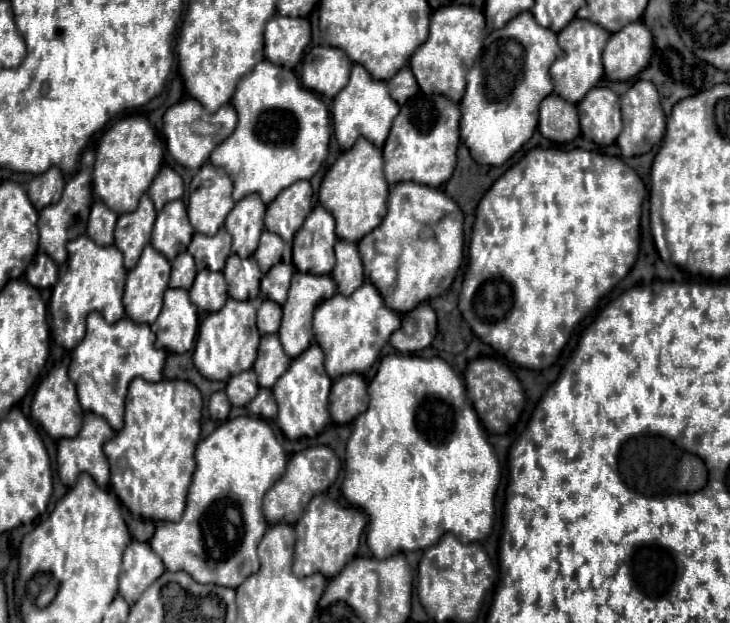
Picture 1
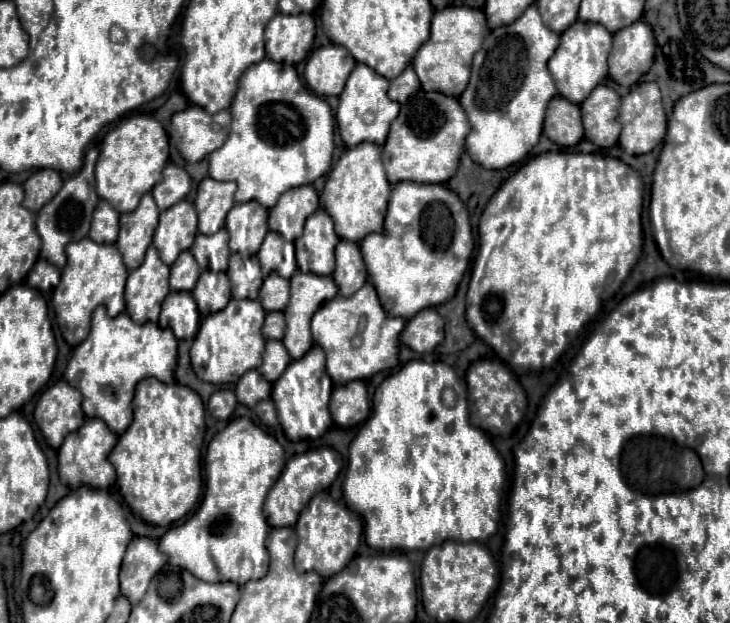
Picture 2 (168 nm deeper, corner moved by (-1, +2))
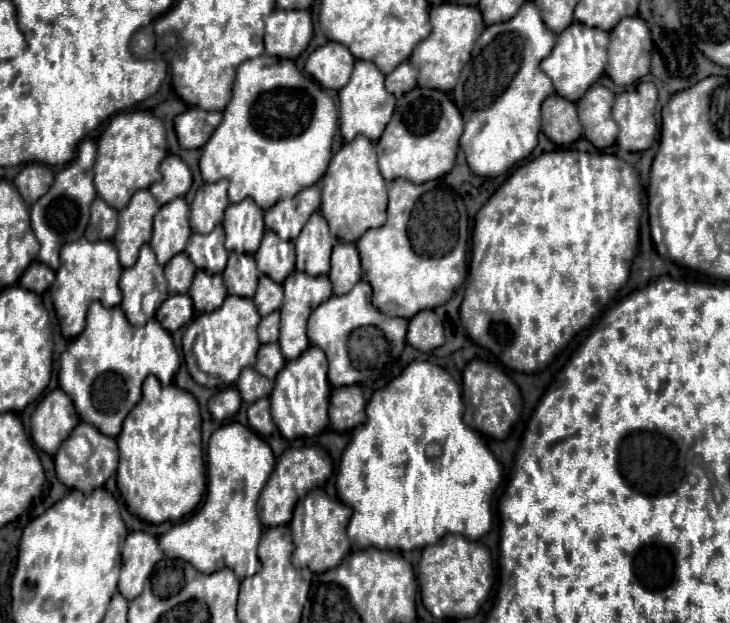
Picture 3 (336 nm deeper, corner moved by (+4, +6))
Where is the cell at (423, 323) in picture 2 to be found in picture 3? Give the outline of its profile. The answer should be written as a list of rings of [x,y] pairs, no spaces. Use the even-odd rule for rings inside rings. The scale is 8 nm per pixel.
[[[432,310],[418,312],[418,316],[410,318],[406,340],[420,352],[430,352],[430,350],[442,346],[444,344],[442,320]]]

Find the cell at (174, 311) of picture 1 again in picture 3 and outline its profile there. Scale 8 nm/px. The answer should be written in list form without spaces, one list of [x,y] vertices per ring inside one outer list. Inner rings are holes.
[[[172,294],[168,296],[156,312],[156,320],[168,330],[174,332],[186,326],[194,318],[194,306],[188,294]]]

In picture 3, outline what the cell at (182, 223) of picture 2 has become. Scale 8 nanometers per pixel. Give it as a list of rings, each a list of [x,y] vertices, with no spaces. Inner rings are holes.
[[[174,198],[172,202],[164,204],[154,216],[154,232],[150,246],[154,248],[160,266],[164,266],[178,252],[184,252],[186,242],[192,234],[188,216],[190,210],[184,198]]]

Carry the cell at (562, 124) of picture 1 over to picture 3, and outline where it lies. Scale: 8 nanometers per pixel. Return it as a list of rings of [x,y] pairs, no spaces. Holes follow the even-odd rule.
[[[552,94],[542,102],[542,132],[554,144],[572,144],[582,136],[576,104]]]

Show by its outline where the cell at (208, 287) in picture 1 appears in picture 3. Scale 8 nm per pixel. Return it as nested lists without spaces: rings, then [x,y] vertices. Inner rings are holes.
[[[198,270],[188,294],[194,302],[196,312],[214,312],[214,308],[220,308],[222,300],[226,298],[226,286],[220,274]]]

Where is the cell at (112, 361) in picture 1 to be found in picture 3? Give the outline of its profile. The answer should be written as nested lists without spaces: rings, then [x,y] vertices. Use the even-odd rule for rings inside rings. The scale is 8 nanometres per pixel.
[[[94,302],[88,308],[86,316],[86,328],[84,332],[74,338],[74,342],[68,346],[68,350],[60,356],[60,372],[58,382],[60,388],[74,400],[74,406],[78,408],[78,414],[84,422],[94,424],[102,434],[106,436],[118,436],[122,430],[122,422],[128,416],[128,412],[134,408],[134,404],[140,400],[140,386],[148,374],[154,374],[162,384],[172,384],[174,372],[180,366],[180,356],[174,348],[170,332],[166,332],[158,320],[148,320],[144,326],[134,328],[126,318],[124,312],[114,308],[104,308],[102,304]]]

